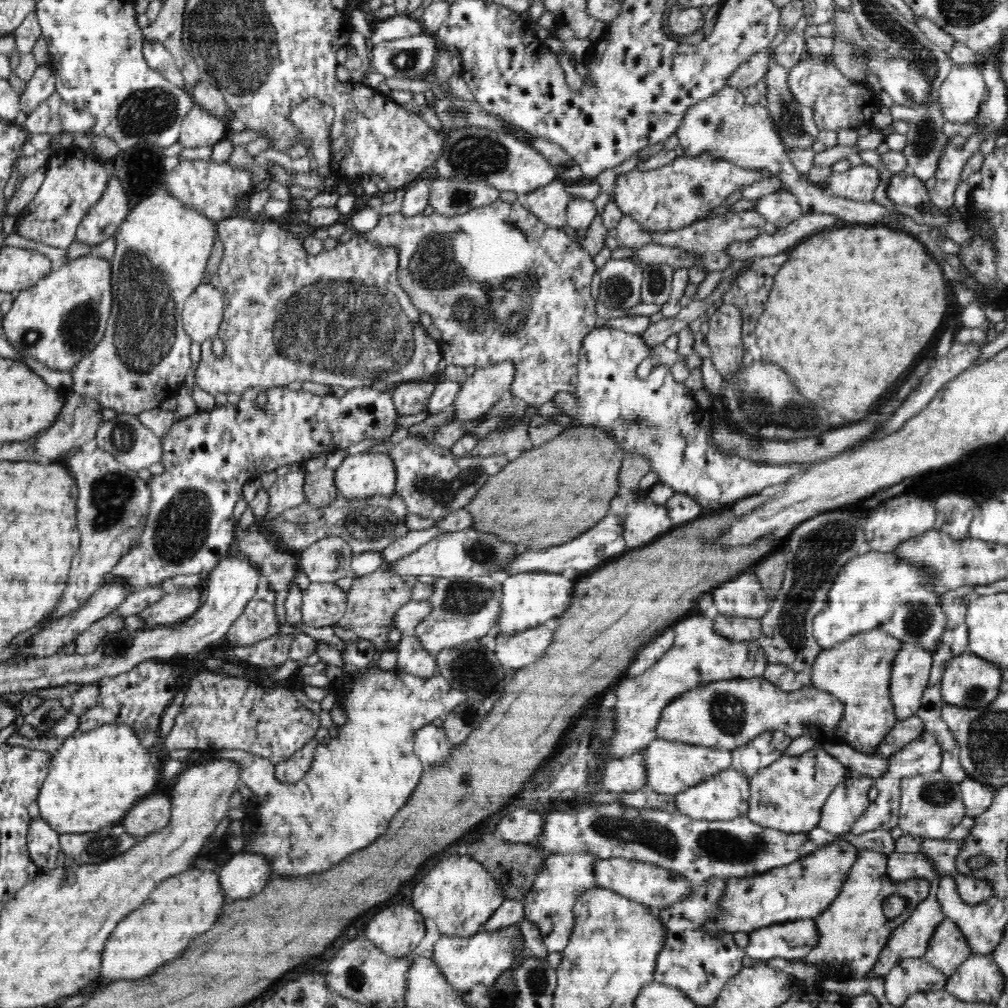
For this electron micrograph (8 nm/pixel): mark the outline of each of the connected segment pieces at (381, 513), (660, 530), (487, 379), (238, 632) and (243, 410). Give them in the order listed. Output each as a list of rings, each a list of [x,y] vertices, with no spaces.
[[[261,487],[256,492],[254,500],[249,503],[249,508],[254,513],[257,522],[256,529],[272,540],[281,550],[289,548],[298,553],[326,536],[338,536],[351,546],[353,555],[357,555],[366,551],[384,550],[394,542],[394,539],[410,531],[404,521],[409,510],[404,500],[396,494],[390,498],[375,495],[366,499],[346,499],[338,495],[335,502],[324,509],[308,505],[305,500],[299,506],[280,512],[276,518],[265,516],[268,502],[270,502],[270,495]]]
[[[637,490],[628,496],[616,494],[610,502],[610,514],[622,518],[622,536],[628,548],[644,546],[674,528],[666,506],[655,504],[649,497],[637,500]]]
[[[506,360],[486,368],[476,368],[473,375],[463,378],[460,390],[450,407],[453,420],[480,419],[500,398],[515,389],[515,365]]]
[[[268,597],[265,601],[250,600],[244,612],[232,623],[225,638],[230,645],[250,646],[269,636],[278,635],[278,632],[274,601]]]
[[[364,385],[348,390],[338,398],[331,392],[322,395],[305,387],[292,391],[286,386],[278,386],[266,390],[267,402],[264,407],[256,407],[254,400],[259,391],[259,388],[248,388],[224,406],[216,405],[208,411],[198,409],[189,417],[174,418],[171,431],[162,439],[162,465],[166,470],[160,476],[152,476],[147,483],[151,491],[151,504],[146,524],[128,554],[120,558],[118,565],[104,581],[120,579],[126,583],[130,592],[136,592],[158,585],[167,578],[190,574],[208,575],[220,560],[228,556],[230,546],[235,541],[237,520],[232,510],[238,500],[244,499],[244,484],[283,466],[295,469],[303,461],[347,449],[363,440],[390,437],[398,426],[396,420],[399,414],[393,407],[391,388],[378,391]]]

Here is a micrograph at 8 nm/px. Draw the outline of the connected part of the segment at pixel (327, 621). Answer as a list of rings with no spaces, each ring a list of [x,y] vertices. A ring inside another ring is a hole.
[[[312,582],[302,595],[301,620],[306,626],[333,626],[347,609],[347,592],[332,582]]]

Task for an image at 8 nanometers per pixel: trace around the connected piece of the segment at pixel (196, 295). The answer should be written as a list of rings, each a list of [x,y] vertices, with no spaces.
[[[210,283],[200,284],[183,304],[183,329],[194,342],[216,336],[223,321],[222,293]]]

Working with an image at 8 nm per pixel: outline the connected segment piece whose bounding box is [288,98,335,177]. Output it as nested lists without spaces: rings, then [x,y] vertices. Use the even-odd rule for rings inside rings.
[[[318,98],[304,100],[302,104],[293,107],[288,116],[304,137],[312,139],[310,154],[313,166],[320,176],[333,176],[328,137],[334,117],[332,106]]]

